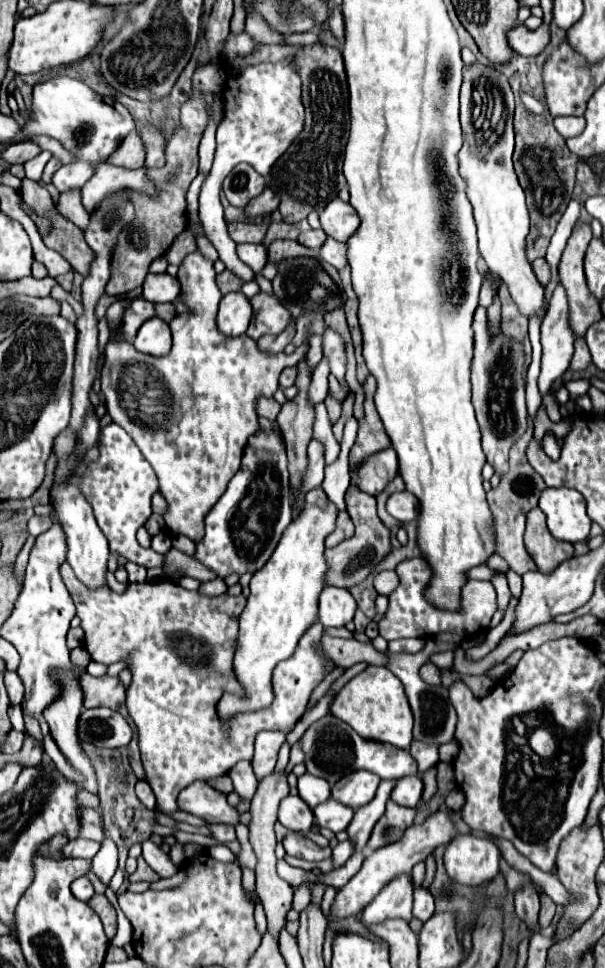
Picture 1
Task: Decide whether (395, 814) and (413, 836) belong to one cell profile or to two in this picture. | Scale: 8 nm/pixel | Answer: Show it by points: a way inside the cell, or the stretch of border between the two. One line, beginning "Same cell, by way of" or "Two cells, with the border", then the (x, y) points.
Two cells, with the border (366, 853), (384, 848), (386, 845), (396, 844), (396, 841), (399, 841), (404, 836), (404, 831), (415, 824)

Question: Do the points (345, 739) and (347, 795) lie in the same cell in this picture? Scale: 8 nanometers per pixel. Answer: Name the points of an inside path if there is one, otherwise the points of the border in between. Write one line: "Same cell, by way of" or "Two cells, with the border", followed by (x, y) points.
Two cells, with the border (331, 786), (334, 786), (342, 777), (349, 775), (351, 772), (359, 770), (371, 771), (372, 773), (375, 773), (378, 777), (381, 777), (383, 780)

